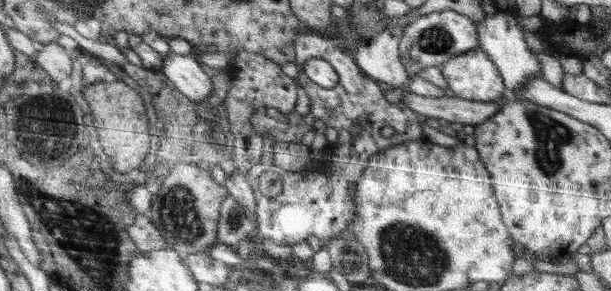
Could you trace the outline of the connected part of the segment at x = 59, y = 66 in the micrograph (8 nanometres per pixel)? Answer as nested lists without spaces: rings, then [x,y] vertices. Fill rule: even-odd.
[[[52,42],[39,46],[36,55],[30,57],[55,81],[60,82],[65,77],[69,77],[72,71],[72,59],[66,50]]]

